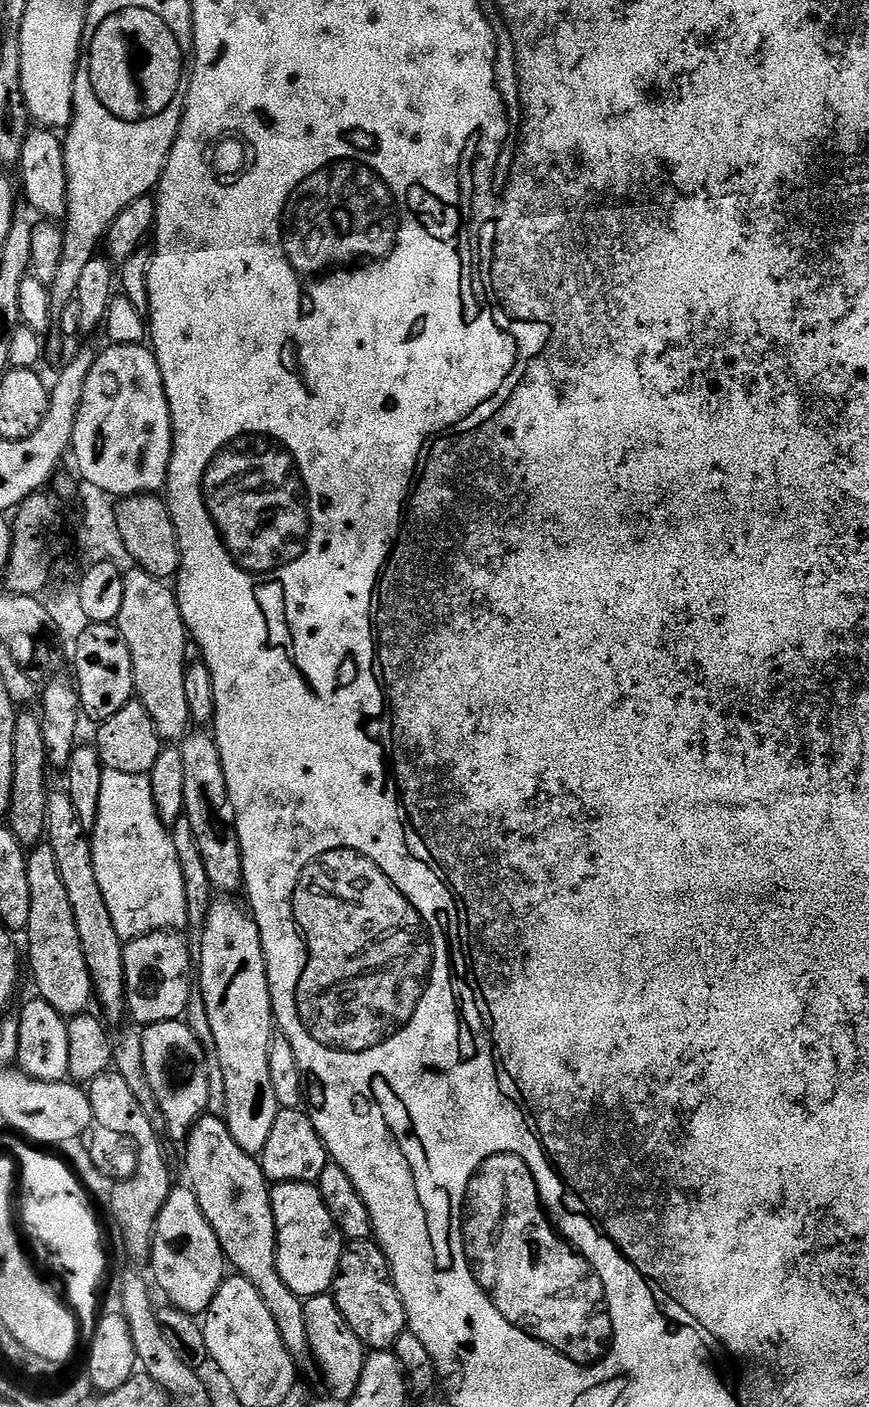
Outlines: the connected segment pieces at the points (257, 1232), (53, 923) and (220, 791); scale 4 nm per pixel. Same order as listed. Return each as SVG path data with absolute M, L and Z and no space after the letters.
M205 1114L192 1127L184 1148L184 1164L188 1167L187 1183L198 1198L206 1222L214 1226L218 1242L224 1251L224 1259L232 1264L239 1275L244 1276L262 1294L266 1310L274 1317L274 1326L286 1342L286 1350L291 1354L297 1369L315 1377L318 1369L316 1359L310 1350L310 1338L306 1335L306 1314L304 1300L282 1282L276 1261L276 1223L272 1209L270 1182L260 1169L260 1161L250 1155L230 1134L227 1123L221 1117Z
M41 842L35 848L28 852L28 877L30 878L30 922L26 929L26 937L28 936L28 956L26 952L26 964L32 967L32 976L36 979L36 988L39 999L45 1000L50 1006L54 1006L54 1010L58 1010L61 1016L71 1018L80 1015L82 1012L89 1011L90 1005L94 1000L92 990L92 979L90 978L90 970L86 966L86 954L82 954L82 942L78 938L78 926L74 922L74 910L70 910L70 897L66 894L66 886L62 886L62 874L58 874L58 862L54 859L54 850L50 850L47 842Z
M192 730L179 741L178 747L182 754L186 789L183 819L188 820L194 829L198 850L202 850L202 862L206 862L206 878L210 878L217 893L239 893L244 886L242 850L238 842L236 815L226 790L226 774L222 774L222 758L218 754L216 737L208 730Z

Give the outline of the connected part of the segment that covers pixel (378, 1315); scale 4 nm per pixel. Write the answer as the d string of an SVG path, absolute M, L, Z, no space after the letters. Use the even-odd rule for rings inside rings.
M375 1239L354 1240L345 1247L340 1259L340 1271L330 1289L338 1302L338 1310L354 1329L354 1334L372 1350L388 1350L406 1331L408 1319L402 1306L402 1298L392 1281L388 1259Z

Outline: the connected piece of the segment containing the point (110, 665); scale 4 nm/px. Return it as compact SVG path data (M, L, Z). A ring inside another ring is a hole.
M89 623L76 640L76 676L74 683L80 695L80 711L95 722L109 720L133 699L135 686L130 649L115 623Z

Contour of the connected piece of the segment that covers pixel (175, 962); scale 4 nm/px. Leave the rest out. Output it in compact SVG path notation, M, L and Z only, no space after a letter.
M176 930L151 932L124 945L124 969L126 970L126 1012L137 1020L137 1025L147 1026L158 1022L181 1019L188 1011L188 1002L194 995L194 952L188 949L181 933Z

